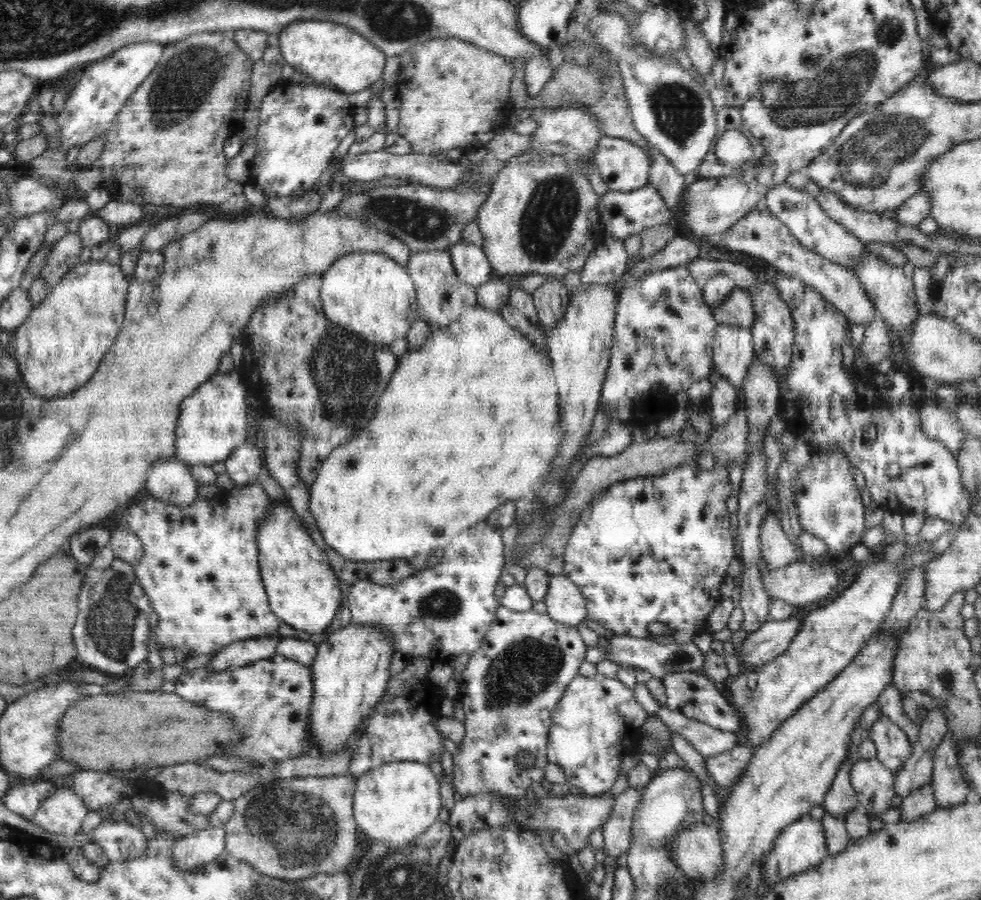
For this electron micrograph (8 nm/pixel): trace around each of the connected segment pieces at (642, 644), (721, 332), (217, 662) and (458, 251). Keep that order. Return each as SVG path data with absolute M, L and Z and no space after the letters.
M615 635L612 638L605 639L608 646L603 650L602 644L588 646L586 648L586 662L595 666L608 660L616 663L619 667L633 667L643 671L648 671L654 678L664 678L670 673L676 672L695 672L702 673L704 668L705 654L702 654L694 643L666 643L658 641L656 638L648 640L646 638L633 638L626 635Z
M719 324L714 331L713 363L721 376L736 390L743 389L749 366L756 357L751 330L730 324Z
M278 632L276 636L262 636L262 638L232 642L228 648L216 653L208 664L211 673L224 672L224 670L230 670L236 666L246 666L246 664L275 656L281 638L280 632Z
M461 241L451 247L450 252L458 279L464 283L475 288L494 277L492 265L481 247Z

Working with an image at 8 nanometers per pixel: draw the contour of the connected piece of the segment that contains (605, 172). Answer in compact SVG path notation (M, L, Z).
M602 135L593 160L610 192L634 192L649 183L651 160L643 148L624 138Z

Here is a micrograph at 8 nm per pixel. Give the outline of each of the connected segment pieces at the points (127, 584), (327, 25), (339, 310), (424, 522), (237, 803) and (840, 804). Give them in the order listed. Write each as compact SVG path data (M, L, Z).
M115 558L105 570L87 567L80 592L80 612L74 624L74 645L80 662L113 677L126 676L148 659L149 613L154 612L148 595L136 581L136 569Z
M316 19L288 23L278 34L278 46L284 63L311 76L316 84L347 95L371 88L384 72L384 51L364 35L335 22Z
M361 252L361 253L352 253L349 255L344 255L340 257L336 262L333 262L328 268L328 270L323 272L322 285L320 288L320 296L323 302L323 311L326 315L326 318L329 318L332 322L339 324L340 326L345 326L350 329L352 332L362 335L365 339L368 339L370 342L374 342L379 345L389 346L392 342L397 341L398 339L404 339L407 336L407 332L411 327L411 324L418 319L417 313L417 298L414 282L408 273L408 269L405 266L400 265L390 258L387 254L375 253L375 252Z
M474 305L448 326L431 333L423 345L415 349L408 347L405 354L399 358L388 386L377 399L377 410L372 420L368 422L368 426L353 435L348 442L335 446L323 460L318 476L311 484L310 511L316 519L316 525L325 546L328 545L336 550L347 561L351 560L355 563L375 560L392 561L396 558L412 558L416 554L432 555L434 550L448 546L458 533L485 520L500 504L516 501L519 498L533 500L534 488L546 480L554 464L554 458L558 456L560 436L562 436L560 399L558 399L557 384L554 381L551 358L540 351L522 332L513 328L501 313Z
M344 774L274 779L251 788L245 795L232 801L233 814L222 824L226 835L226 852L251 864L260 874L286 882L303 881L314 874L344 874L356 854L356 842L360 840L353 809L355 786L354 777Z
M846 756L846 761L840 764L822 804L825 811L842 820L845 820L847 812L860 806L850 782L851 769L854 767L854 763L850 761L851 758L852 756Z

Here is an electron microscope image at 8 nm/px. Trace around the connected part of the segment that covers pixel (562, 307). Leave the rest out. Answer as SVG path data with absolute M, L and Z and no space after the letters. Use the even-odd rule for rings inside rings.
M548 279L532 293L535 309L538 311L542 327L553 329L555 324L564 316L569 295L564 282Z

